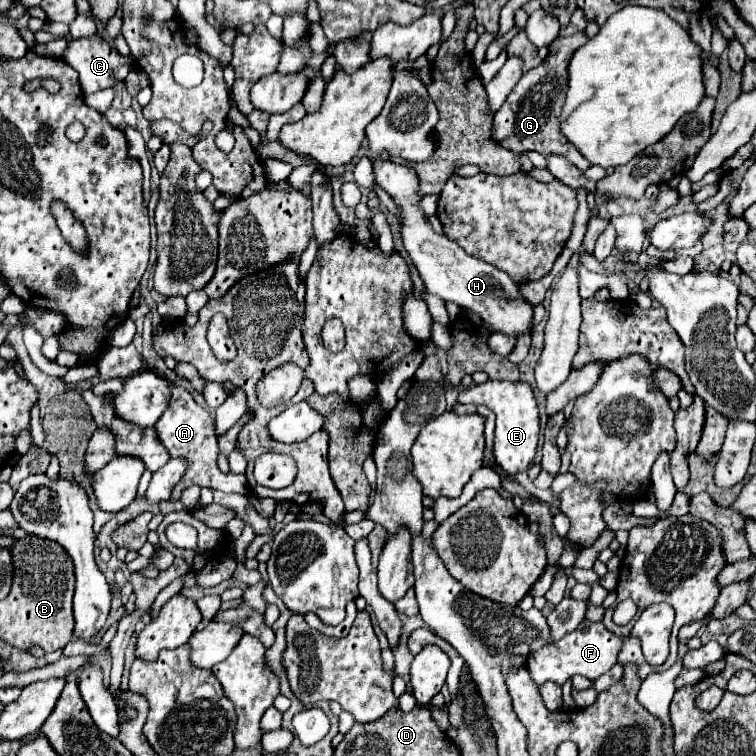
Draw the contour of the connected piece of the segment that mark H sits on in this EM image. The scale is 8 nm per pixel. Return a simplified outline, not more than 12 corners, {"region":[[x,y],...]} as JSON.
{"region":[[375,162],[427,292],[493,332],[531,332],[533,308],[499,268],[437,234],[415,168]]}

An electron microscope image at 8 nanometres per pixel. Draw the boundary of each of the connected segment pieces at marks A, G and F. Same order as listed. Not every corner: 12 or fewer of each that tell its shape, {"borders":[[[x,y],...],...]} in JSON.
{"borders":[[[179,384],[155,422],[171,458],[187,472],[189,486],[247,494],[245,478],[217,468],[213,418]],[[557,38],[495,112],[513,152],[589,162],[559,132],[567,62],[589,38]],[[603,622],[527,656],[537,688],[575,674],[595,682],[617,662],[623,640]]]}

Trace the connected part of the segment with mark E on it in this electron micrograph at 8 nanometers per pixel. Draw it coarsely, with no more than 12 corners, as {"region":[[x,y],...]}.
{"region":[[487,380],[457,402],[495,412],[493,454],[507,474],[531,466],[539,412],[529,384]]}

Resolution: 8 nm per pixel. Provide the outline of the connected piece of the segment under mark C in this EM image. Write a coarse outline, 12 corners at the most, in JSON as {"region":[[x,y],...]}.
{"region":[[97,34],[69,40],[61,60],[85,94],[113,88],[129,60]]}

